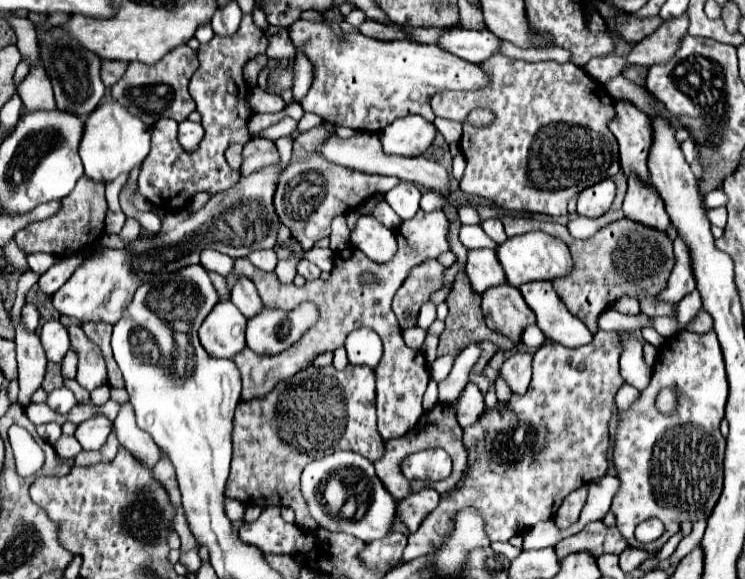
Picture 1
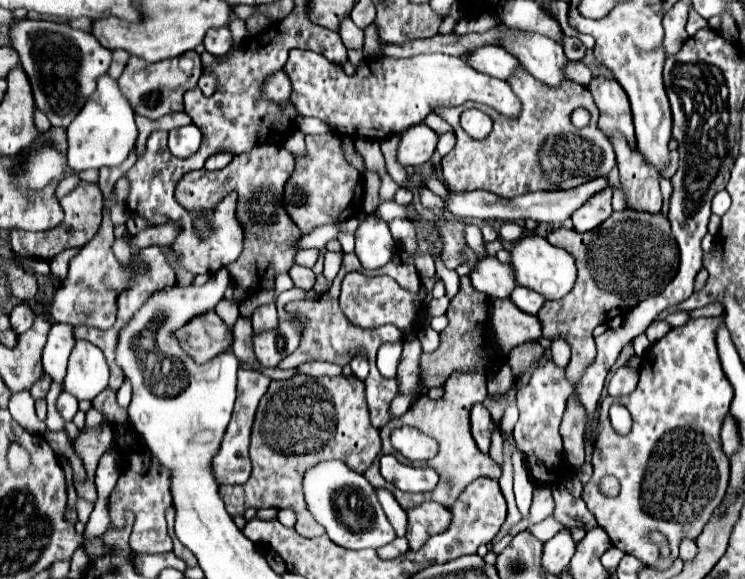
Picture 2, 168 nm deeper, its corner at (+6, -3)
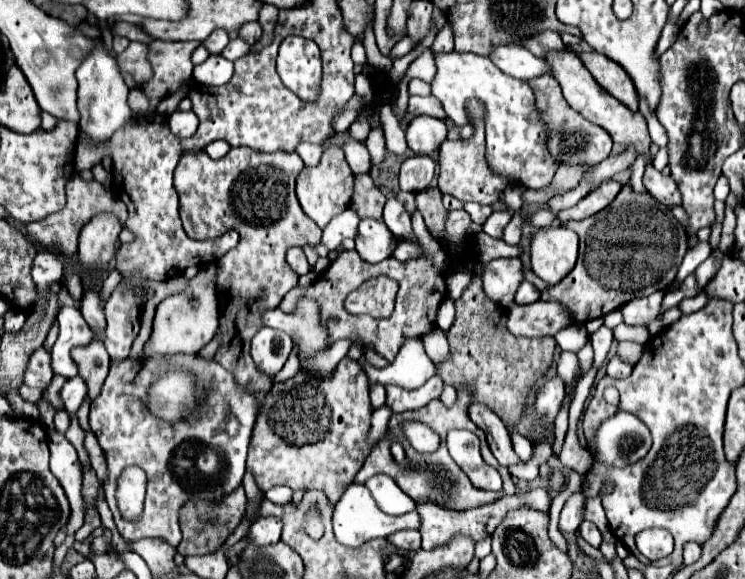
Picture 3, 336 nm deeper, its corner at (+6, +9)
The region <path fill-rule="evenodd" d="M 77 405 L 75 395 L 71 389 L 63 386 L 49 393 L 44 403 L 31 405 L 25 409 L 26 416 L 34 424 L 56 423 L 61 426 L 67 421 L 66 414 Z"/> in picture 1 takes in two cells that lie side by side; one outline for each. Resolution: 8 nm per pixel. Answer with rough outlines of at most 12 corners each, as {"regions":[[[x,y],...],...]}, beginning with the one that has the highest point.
{"regions":[[[66,386],[51,391],[45,403],[62,415],[77,405]],[[32,402],[25,413],[36,425],[53,422],[61,426],[66,415],[45,402]]]}

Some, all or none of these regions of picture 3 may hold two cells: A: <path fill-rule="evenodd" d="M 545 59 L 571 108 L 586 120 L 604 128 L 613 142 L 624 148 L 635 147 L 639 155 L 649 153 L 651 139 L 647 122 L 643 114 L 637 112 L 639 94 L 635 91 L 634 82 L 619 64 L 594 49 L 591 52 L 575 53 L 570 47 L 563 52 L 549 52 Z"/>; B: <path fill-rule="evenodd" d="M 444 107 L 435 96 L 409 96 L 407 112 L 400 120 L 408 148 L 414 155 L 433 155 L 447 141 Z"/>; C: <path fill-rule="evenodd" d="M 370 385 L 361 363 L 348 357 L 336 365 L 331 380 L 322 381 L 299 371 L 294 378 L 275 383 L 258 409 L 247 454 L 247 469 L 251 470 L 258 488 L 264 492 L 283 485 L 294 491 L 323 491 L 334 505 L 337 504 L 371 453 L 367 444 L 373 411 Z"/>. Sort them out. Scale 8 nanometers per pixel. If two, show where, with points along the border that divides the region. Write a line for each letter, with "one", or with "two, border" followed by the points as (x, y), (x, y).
A: two, border (577, 53), (579, 60), (591, 76), (607, 91), (636, 112)
B: two, border (444, 120), (422, 114), (414, 117), (408, 123), (406, 129)
C: one

